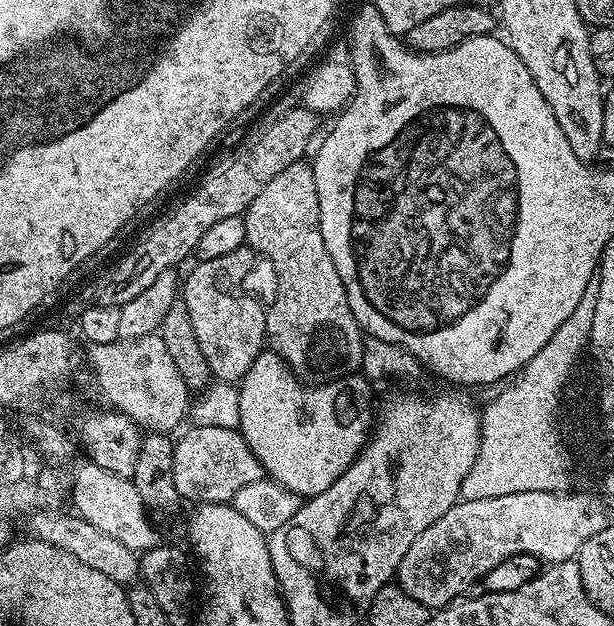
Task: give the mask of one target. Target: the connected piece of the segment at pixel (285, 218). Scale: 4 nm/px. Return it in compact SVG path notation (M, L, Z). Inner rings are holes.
M306 161L289 164L285 172L273 176L273 180L265 184L257 200L249 204L241 217L246 245L256 255L263 257L264 254L271 261L271 266L275 269L275 282L279 285L275 290L275 303L266 307L267 342L270 349L283 357L283 363L293 371L296 378L308 384L322 384L356 373L363 365L365 335L349 308L345 284L341 284L341 276L337 276L333 256L329 256L329 248L325 248L325 240L321 236L314 165Z

